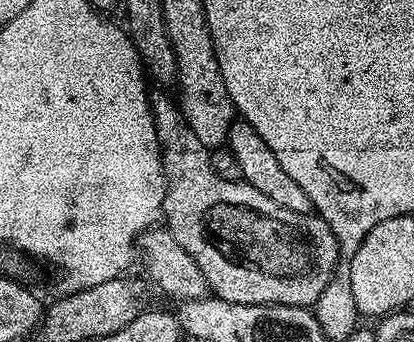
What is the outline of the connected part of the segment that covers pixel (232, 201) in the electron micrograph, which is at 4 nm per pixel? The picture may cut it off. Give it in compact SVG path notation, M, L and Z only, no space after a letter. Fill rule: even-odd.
M156 89L151 92L150 106L152 120L156 126L156 136L160 146L160 157L164 161L164 210L163 222L168 232L190 253L194 265L202 269L208 290L217 299L242 305L266 305L281 303L295 307L311 308L330 284L338 261L338 242L330 225L319 215L313 213L294 213L294 209L282 209L274 205L266 193L258 193L250 184L235 178L223 179L212 164L209 148L194 135L194 130L184 119L184 113L177 102L167 95L167 90Z

